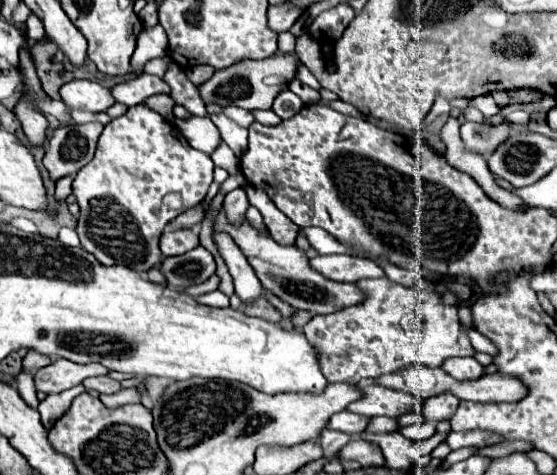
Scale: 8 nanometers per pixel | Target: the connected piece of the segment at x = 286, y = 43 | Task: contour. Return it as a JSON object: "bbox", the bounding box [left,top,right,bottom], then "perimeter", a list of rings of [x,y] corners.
{"bbox":[279,31,295,53],"perimeter":[[[289,31],[279,35],[279,51],[281,53],[293,53],[295,51],[295,35],[291,35]]]}

